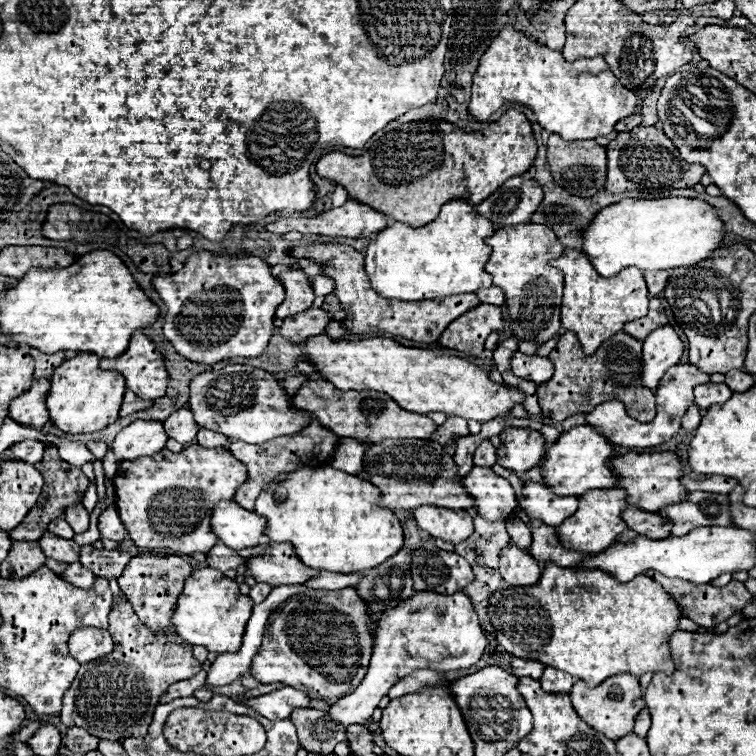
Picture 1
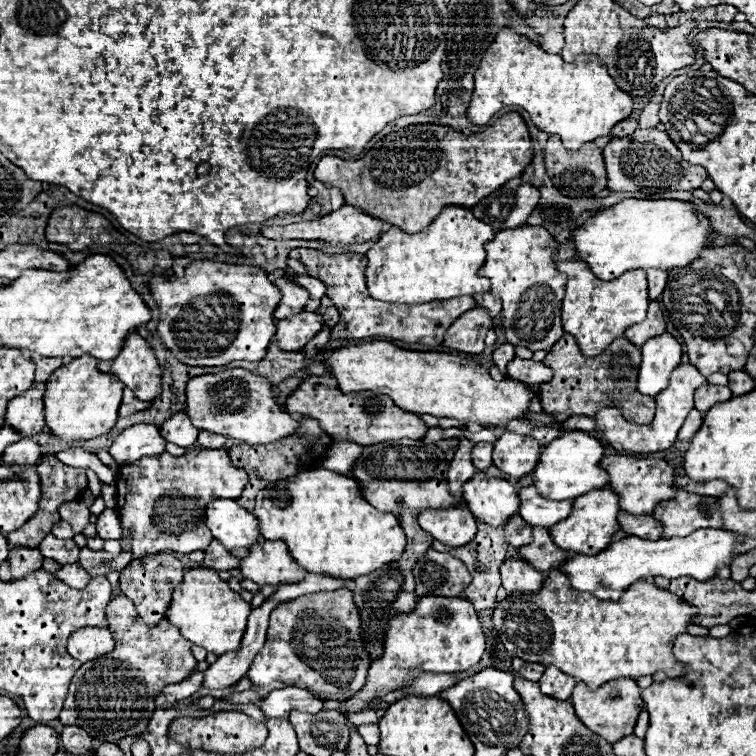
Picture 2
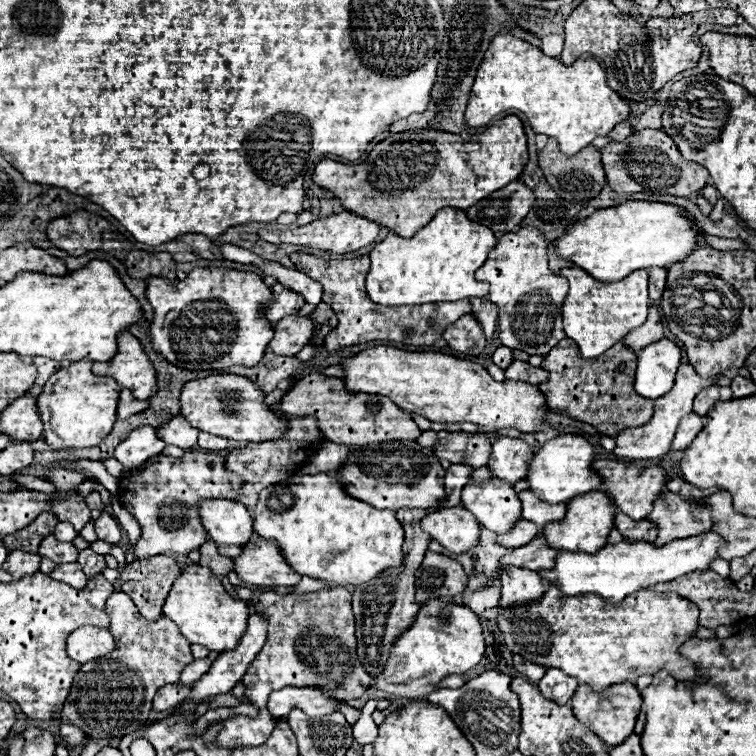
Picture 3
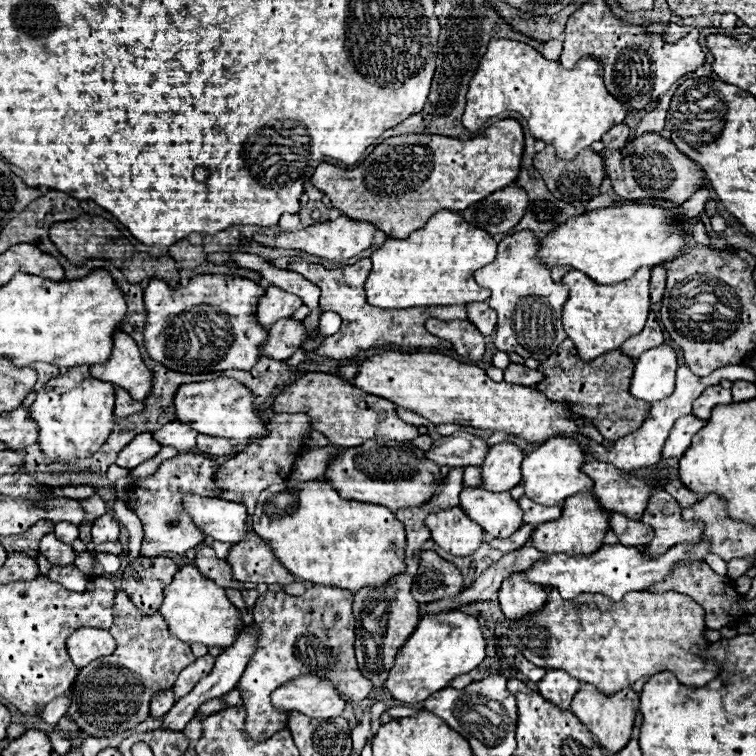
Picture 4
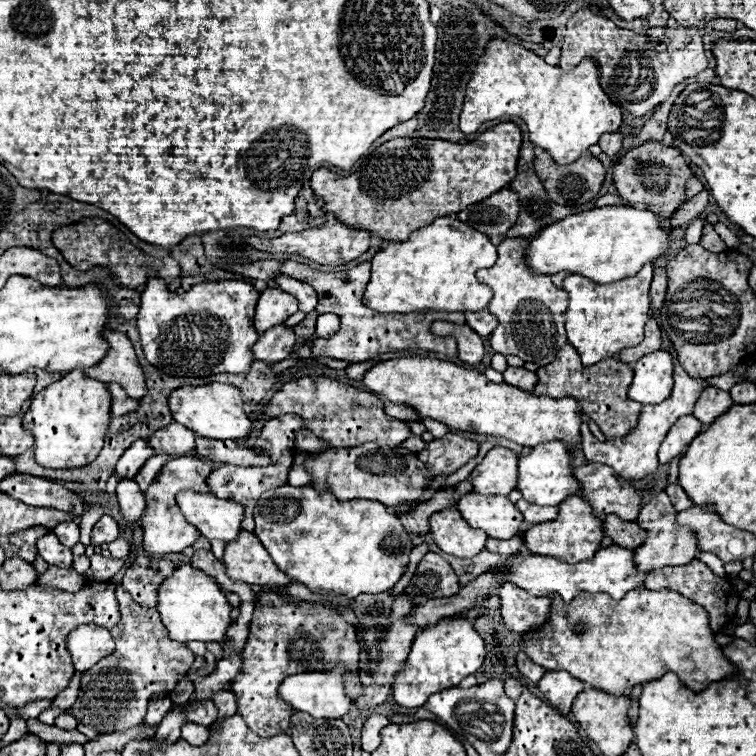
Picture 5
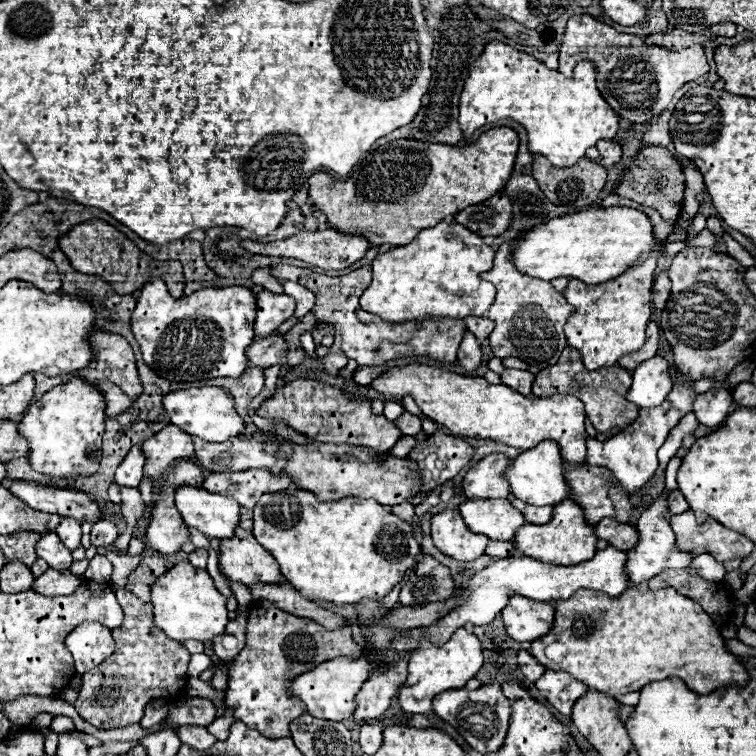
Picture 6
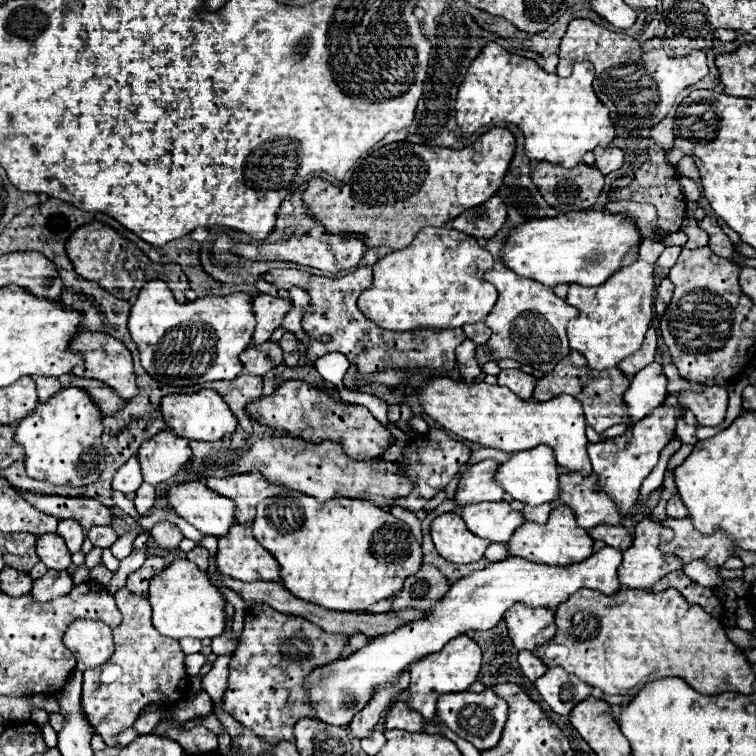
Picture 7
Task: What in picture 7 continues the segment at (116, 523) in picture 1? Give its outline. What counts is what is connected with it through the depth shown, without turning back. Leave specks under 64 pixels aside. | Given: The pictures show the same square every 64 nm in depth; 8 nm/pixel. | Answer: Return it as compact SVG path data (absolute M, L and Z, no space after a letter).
M92 526L88 530L88 538L96 548L102 548L102 550L110 548L118 540L116 532L110 526Z

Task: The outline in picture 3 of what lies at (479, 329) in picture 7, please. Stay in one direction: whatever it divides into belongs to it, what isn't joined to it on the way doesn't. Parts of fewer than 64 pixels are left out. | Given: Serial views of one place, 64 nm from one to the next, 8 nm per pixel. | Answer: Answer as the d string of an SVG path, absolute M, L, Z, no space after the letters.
M470 298L470 304L472 304L472 316L476 316L486 338L490 340L494 336L494 330L496 330L498 306L492 306L492 302L488 302L486 298Z

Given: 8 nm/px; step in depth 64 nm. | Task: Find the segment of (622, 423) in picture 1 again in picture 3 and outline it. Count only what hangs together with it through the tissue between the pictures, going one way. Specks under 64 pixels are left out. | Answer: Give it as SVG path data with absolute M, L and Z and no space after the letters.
M680 364L678 374L676 374L674 388L670 390L670 394L666 394L666 396L662 396L662 398L656 400L656 404L654 404L654 416L650 418L650 422L646 422L646 424L640 426L640 428L626 428L626 430L622 430L622 432L614 438L614 440L616 440L616 448L614 448L612 454L616 456L616 460L620 460L620 462L640 462L640 460L656 460L656 458L662 458L662 456L670 450L670 442L672 442L672 438L674 438L674 434L676 434L676 428L678 428L680 420L692 412L692 400L696 398L698 390L704 390L704 388L708 388L708 386L714 386L716 380L722 378L722 376L726 376L726 378L732 380L732 378L738 376L738 374L750 378L748 370L744 370L744 368L742 368L742 370L730 368L730 370L720 372L718 376L702 378L702 376L698 376L698 374L694 372L694 368L692 368L690 364Z

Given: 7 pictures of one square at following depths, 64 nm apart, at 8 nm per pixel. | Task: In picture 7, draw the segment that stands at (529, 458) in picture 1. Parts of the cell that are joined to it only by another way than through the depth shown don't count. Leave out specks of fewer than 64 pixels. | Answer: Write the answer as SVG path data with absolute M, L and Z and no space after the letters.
M484 460L474 466L470 466L458 484L458 490L454 494L456 506L470 506L480 502L498 502L504 496L504 490L500 486L494 486L494 474L498 470L498 464L494 460Z

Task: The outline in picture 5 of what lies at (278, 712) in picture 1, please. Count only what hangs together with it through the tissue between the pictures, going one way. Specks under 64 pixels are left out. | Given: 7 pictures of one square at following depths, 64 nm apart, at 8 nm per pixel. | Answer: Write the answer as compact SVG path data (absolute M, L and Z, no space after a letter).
M328 666L320 672L302 672L296 676L290 676L280 686L280 696L284 702L292 704L300 712L308 712L312 718L342 718L350 712L352 698L346 694L346 668L344 666Z

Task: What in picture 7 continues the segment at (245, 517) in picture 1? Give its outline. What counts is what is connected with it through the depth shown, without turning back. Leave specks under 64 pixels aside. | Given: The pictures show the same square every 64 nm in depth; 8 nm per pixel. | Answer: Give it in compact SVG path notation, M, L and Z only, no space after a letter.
M202 482L170 484L164 490L164 498L180 518L188 520L202 534L224 536L234 524L234 502L214 494Z

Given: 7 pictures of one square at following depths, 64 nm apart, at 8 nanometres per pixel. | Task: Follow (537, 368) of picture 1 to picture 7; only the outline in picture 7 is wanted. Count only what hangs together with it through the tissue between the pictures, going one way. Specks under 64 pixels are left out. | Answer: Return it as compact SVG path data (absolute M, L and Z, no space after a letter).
M502 370L498 374L498 386L510 388L520 400L530 400L536 386L536 378L520 370Z

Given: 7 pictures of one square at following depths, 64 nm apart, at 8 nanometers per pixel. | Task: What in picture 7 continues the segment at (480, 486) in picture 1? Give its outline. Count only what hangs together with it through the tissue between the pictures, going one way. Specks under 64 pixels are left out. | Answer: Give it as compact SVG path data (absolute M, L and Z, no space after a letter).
M480 502L464 506L462 518L470 532L498 544L508 542L524 522L522 514L512 510L508 502Z

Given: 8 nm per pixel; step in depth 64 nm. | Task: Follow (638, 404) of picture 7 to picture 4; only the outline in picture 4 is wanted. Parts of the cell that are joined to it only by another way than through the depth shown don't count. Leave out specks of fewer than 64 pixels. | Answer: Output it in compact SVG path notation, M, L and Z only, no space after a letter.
M668 344L646 350L636 360L630 394L644 402L658 402L668 398L674 392L676 368L676 352Z

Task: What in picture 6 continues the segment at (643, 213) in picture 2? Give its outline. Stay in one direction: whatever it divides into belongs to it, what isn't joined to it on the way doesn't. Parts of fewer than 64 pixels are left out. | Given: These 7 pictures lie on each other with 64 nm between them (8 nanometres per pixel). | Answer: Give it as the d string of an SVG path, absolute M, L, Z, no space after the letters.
M598 208L598 210L586 210L586 212L560 216L560 218L554 218L540 226L532 226L530 230L522 232L514 240L512 262L522 274L528 274L532 278L546 280L546 282L552 282L564 276L568 280L576 278L584 284L604 284L620 276L626 268L634 266L640 258L646 258L652 252L654 244L656 240L652 236L652 224L646 214L634 208Z

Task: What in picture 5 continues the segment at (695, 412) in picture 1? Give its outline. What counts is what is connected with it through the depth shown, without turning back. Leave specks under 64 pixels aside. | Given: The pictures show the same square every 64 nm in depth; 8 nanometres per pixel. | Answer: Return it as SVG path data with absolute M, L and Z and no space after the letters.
M682 416L678 418L678 422L670 428L666 440L662 442L660 450L658 450L658 460L660 464L668 464L674 456L682 454L684 446L700 432L700 422L694 416Z

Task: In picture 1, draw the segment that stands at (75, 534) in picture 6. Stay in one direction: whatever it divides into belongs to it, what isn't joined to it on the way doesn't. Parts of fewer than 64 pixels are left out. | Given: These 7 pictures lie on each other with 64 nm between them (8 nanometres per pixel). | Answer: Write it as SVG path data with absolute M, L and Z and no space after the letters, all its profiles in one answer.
M54 520L54 522L48 526L48 532L56 534L56 536L60 536L60 538L66 538L66 540L70 540L70 538L74 536L72 528L70 528L68 522L64 522L64 520Z

